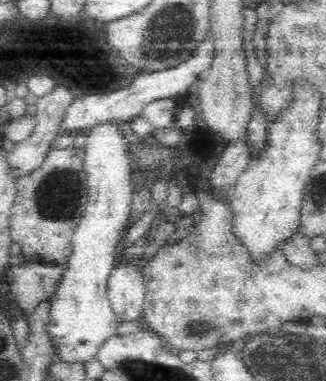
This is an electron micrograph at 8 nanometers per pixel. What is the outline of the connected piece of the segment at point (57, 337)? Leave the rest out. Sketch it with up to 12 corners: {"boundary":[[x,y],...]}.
{"boundary":[[91,126],[87,208],[49,303],[56,358],[117,334],[108,283],[132,206],[130,142]]}

